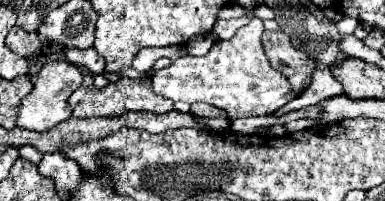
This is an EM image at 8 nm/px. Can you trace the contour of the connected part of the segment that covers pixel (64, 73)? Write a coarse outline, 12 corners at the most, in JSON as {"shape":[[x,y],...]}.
{"shape":[[46,63],[20,101],[16,127],[50,131],[70,117],[82,71]]}

